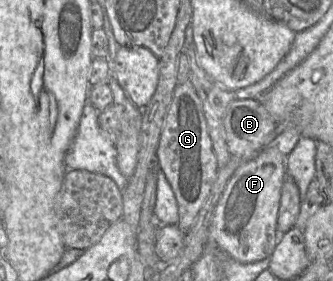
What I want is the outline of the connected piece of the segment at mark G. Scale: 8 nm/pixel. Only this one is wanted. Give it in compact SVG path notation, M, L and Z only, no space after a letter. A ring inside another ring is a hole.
M189 80L175 88L160 136L157 159L158 170L165 174L177 200L177 225L186 234L208 198L219 170L202 102Z

